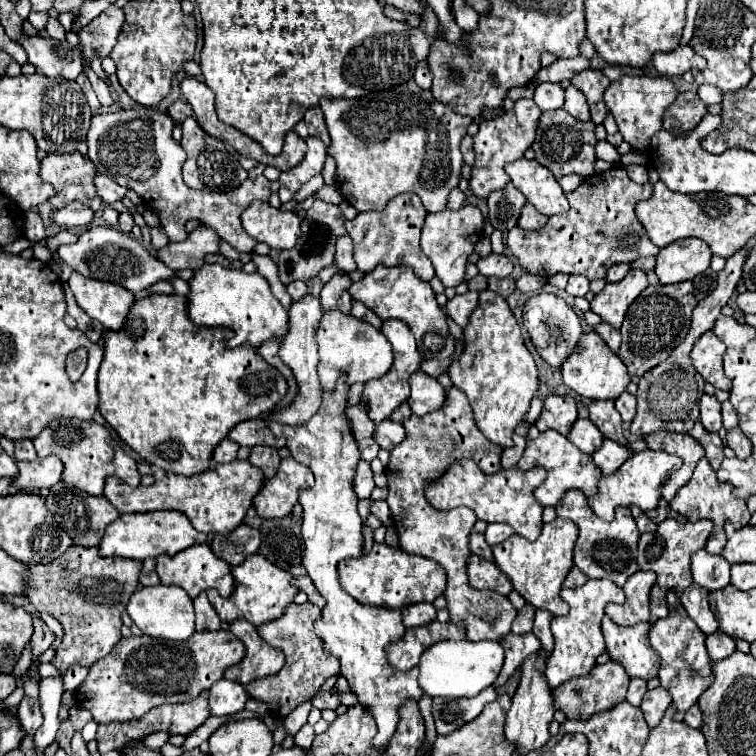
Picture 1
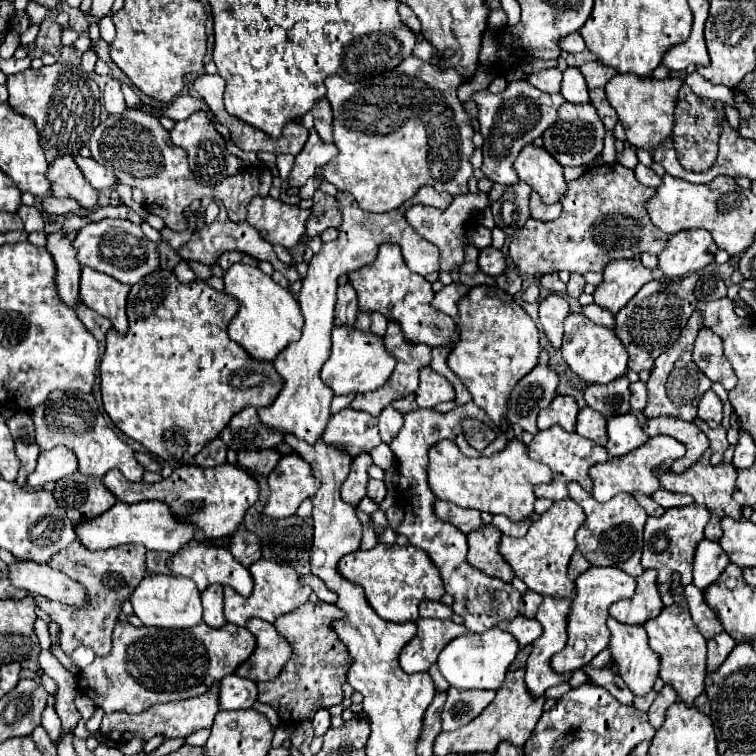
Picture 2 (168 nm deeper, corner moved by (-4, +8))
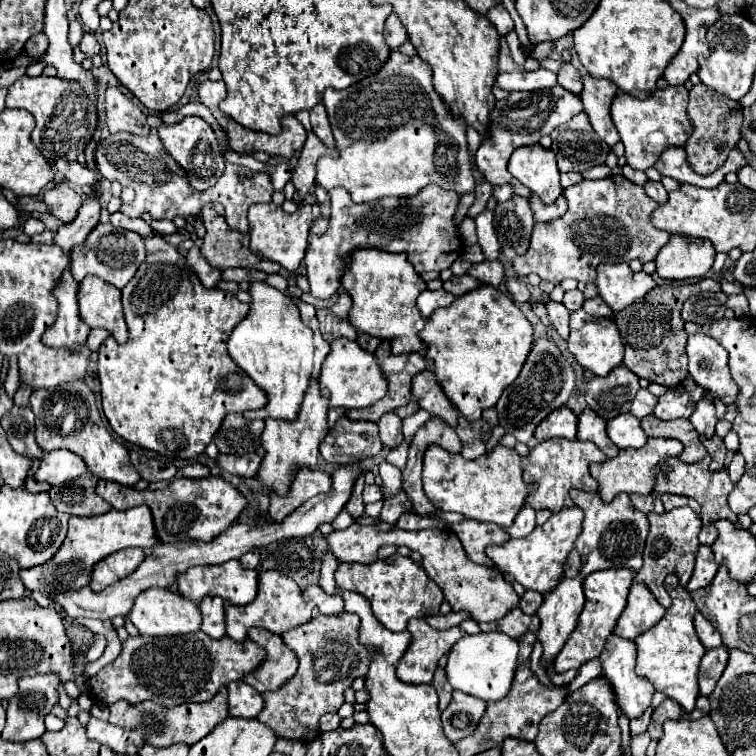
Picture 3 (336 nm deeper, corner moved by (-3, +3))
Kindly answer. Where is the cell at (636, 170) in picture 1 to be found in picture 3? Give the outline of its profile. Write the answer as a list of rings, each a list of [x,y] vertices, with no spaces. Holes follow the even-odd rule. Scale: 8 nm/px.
[[[648,181],[648,183],[644,185],[644,189],[646,189],[648,197],[650,197],[650,199],[654,199],[656,203],[660,203],[660,205],[668,201],[668,191],[664,189],[664,185],[662,185],[662,183],[654,183],[654,181]]]

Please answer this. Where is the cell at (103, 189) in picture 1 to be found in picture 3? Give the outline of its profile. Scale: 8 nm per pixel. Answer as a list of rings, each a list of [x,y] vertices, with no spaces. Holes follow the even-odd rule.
[[[58,157],[54,161],[54,165],[64,175],[64,179],[76,189],[84,189],[84,187],[90,187],[92,183],[96,183],[96,175],[92,171],[88,171],[88,167],[80,165],[78,161],[66,161],[66,159]]]

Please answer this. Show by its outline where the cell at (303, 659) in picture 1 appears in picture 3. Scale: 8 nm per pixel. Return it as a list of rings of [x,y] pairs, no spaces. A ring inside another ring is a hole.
[[[354,613],[318,615],[304,627],[294,627],[282,635],[284,643],[296,653],[300,667],[298,673],[282,685],[278,691],[264,693],[266,707],[258,715],[258,721],[268,725],[278,737],[298,739],[308,743],[320,735],[320,717],[324,713],[336,713],[344,703],[344,691],[352,687],[352,681],[368,673],[376,647],[364,647],[358,641],[360,617]]]

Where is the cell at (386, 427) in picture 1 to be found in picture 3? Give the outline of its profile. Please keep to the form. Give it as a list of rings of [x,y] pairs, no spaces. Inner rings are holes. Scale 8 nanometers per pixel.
[[[384,413],[382,419],[378,421],[378,427],[380,427],[380,441],[394,449],[402,443],[402,419],[396,415],[396,413]]]

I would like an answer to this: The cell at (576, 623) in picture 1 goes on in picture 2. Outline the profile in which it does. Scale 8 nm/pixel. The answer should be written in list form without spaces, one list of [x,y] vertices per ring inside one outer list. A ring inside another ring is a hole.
[[[589,568],[585,574],[581,574],[575,580],[575,590],[577,596],[571,602],[571,612],[567,616],[567,644],[561,652],[557,652],[551,658],[551,668],[557,674],[563,672],[575,672],[579,668],[583,668],[585,664],[589,664],[603,648],[607,648],[609,644],[609,630],[605,626],[605,620],[609,616],[609,606],[617,600],[623,598],[631,598],[635,594],[635,580],[625,574],[623,570],[615,570],[615,568]]]

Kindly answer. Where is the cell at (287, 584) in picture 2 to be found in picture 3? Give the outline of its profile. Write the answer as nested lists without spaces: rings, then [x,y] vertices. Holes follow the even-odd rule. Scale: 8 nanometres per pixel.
[[[266,571],[266,573],[260,573],[258,597],[252,603],[242,605],[242,607],[226,603],[226,609],[224,609],[226,633],[234,641],[246,641],[250,627],[262,627],[272,633],[284,633],[292,627],[308,623],[312,619],[312,609],[314,609],[314,603],[306,603],[302,599],[302,591],[292,579],[288,579],[286,575],[280,575],[278,571]]]

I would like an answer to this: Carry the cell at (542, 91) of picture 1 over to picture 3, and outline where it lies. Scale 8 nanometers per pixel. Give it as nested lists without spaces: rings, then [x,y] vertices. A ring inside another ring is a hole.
[[[544,67],[536,71],[512,71],[512,73],[500,72],[498,75],[498,87],[506,91],[536,91],[544,87],[552,87],[556,83],[556,75]]]

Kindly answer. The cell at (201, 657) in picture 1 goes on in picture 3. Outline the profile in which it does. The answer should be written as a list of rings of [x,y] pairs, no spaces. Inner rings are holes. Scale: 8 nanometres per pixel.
[[[196,631],[192,635],[176,635],[176,637],[128,637],[122,643],[122,653],[118,659],[110,665],[106,665],[96,677],[90,679],[92,687],[92,697],[100,705],[110,705],[120,699],[126,699],[128,703],[136,705],[140,701],[156,701],[160,705],[176,705],[176,703],[188,703],[188,701],[210,701],[220,687],[228,685],[230,681],[240,681],[244,675],[256,671],[266,659],[266,651],[252,643],[236,643],[234,639],[212,639],[204,635],[204,631]]]

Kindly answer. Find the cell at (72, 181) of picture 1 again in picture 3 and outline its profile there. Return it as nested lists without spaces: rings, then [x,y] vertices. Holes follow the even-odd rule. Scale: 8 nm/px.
[[[60,183],[58,187],[46,191],[44,203],[48,205],[48,213],[60,219],[62,223],[70,223],[76,219],[78,209],[82,205],[82,197],[74,193],[66,183]]]

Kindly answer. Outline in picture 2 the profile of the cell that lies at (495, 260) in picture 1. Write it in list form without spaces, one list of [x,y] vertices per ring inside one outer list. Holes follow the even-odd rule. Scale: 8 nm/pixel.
[[[489,246],[485,250],[479,252],[479,268],[489,274],[489,276],[497,276],[497,274],[503,274],[505,268],[507,268],[507,262],[505,262],[505,256],[501,250]]]

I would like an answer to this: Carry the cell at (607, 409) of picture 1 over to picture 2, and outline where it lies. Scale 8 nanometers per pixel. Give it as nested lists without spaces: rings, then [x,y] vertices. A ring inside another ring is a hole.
[[[625,376],[617,378],[615,382],[609,382],[605,386],[589,386],[585,390],[587,404],[601,412],[605,418],[627,414],[631,410],[629,406],[629,380]]]

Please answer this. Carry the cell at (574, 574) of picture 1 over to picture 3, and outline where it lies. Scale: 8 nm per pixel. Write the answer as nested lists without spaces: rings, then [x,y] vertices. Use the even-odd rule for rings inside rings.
[[[572,549],[566,557],[566,563],[564,563],[564,575],[566,577],[576,577],[578,569],[580,569],[580,553],[576,549]]]

